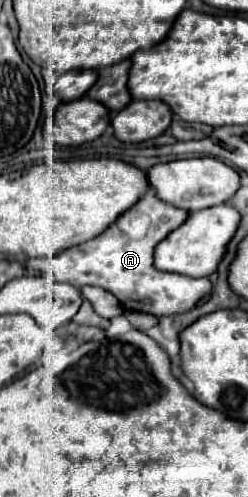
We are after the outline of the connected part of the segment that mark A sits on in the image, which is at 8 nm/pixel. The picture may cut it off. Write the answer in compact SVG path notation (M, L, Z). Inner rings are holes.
M148 191L140 199L140 203L136 207L132 207L132 211L148 217L148 221L150 221L146 227L146 233L142 237L134 239L118 223L114 223L112 233L110 233L112 235L110 245L106 245L106 237L102 233L102 235L94 237L92 241L86 241L82 245L76 245L72 249L58 253L56 257L42 259L42 261L34 259L34 269L38 271L42 265L42 271L46 275L50 275L54 281L70 283L76 289L82 289L84 285L102 287L102 289L110 291L112 295L116 295L128 311L142 311L142 313L162 317L162 315L174 315L174 313L184 313L184 311L192 309L202 295L212 291L210 279L190 279L180 273L160 271L154 267L154 259L152 259L156 245L168 233L172 233L176 227L180 227L180 223L184 223L190 213L160 201L154 195L154 191Z

